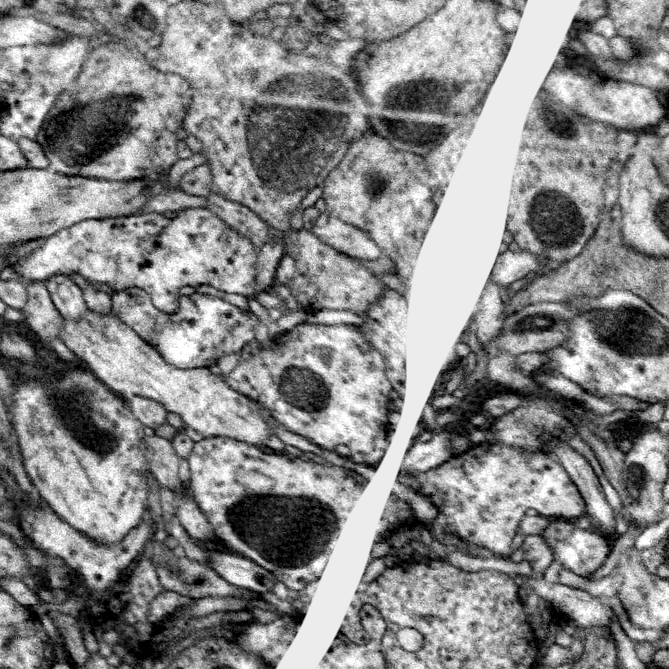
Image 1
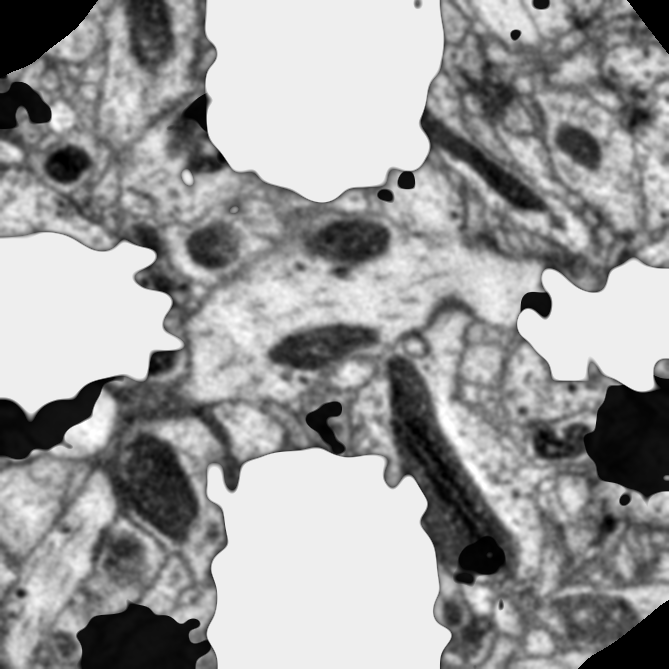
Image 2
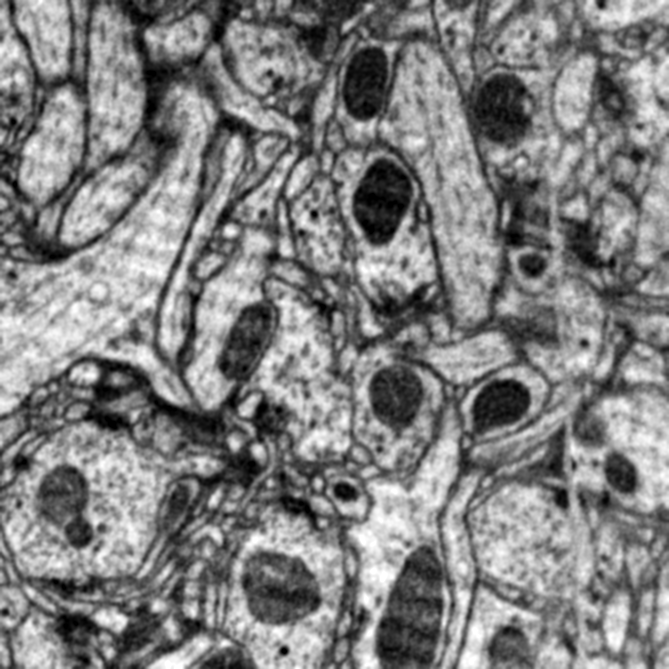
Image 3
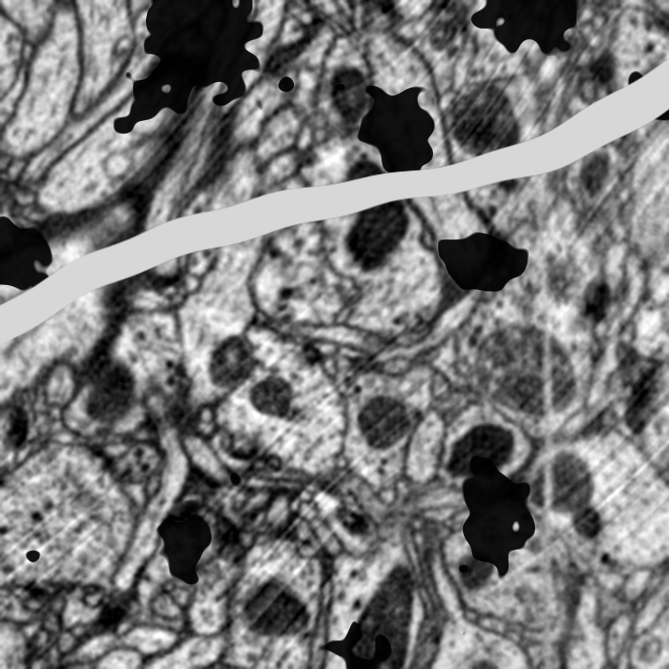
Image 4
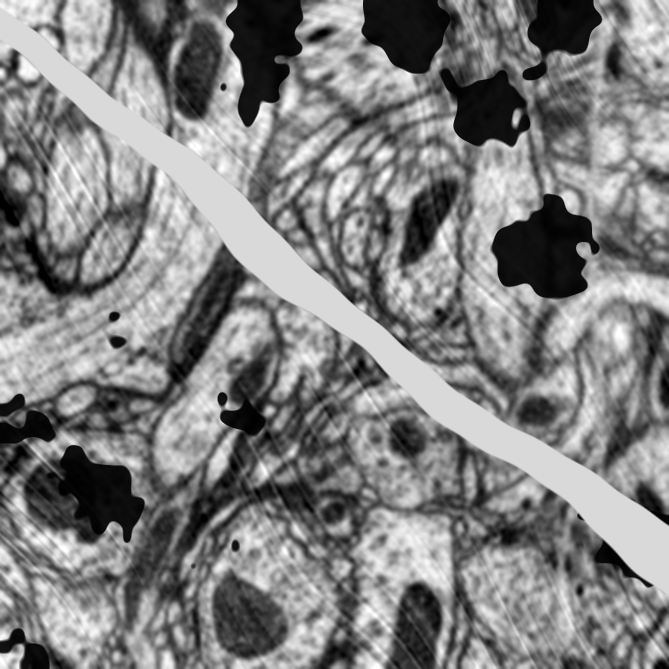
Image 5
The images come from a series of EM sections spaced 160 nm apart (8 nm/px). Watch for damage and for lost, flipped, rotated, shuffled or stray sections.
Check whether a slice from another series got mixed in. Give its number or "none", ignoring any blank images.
2

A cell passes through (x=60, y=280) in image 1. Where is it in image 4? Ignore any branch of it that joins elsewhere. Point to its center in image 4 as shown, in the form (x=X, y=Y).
(x=283, y=131)

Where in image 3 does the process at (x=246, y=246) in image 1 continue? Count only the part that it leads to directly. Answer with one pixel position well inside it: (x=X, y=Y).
(x=377, y=194)

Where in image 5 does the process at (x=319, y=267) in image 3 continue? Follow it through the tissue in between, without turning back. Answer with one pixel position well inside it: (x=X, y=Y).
(x=354, y=231)

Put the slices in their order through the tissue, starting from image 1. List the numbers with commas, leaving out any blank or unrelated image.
1, 4, 3, 5

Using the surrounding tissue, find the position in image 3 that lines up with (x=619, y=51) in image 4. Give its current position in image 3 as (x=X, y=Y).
(x=650, y=84)

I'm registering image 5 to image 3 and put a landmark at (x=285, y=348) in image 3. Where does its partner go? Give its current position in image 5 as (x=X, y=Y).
(x=300, y=376)

